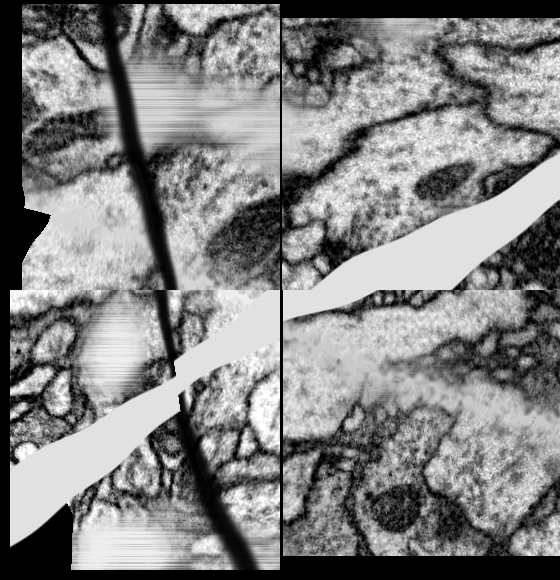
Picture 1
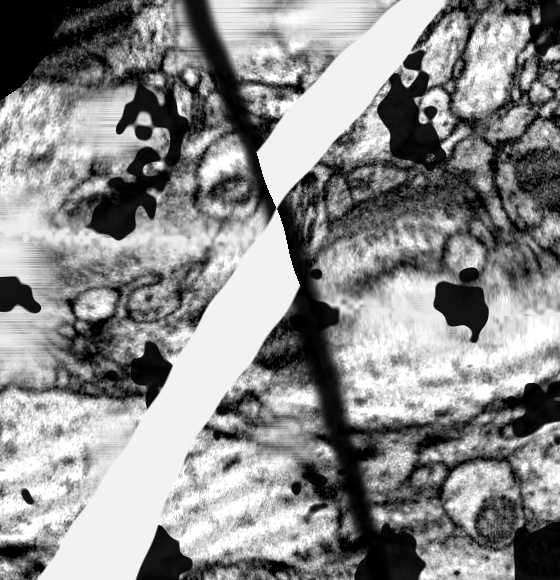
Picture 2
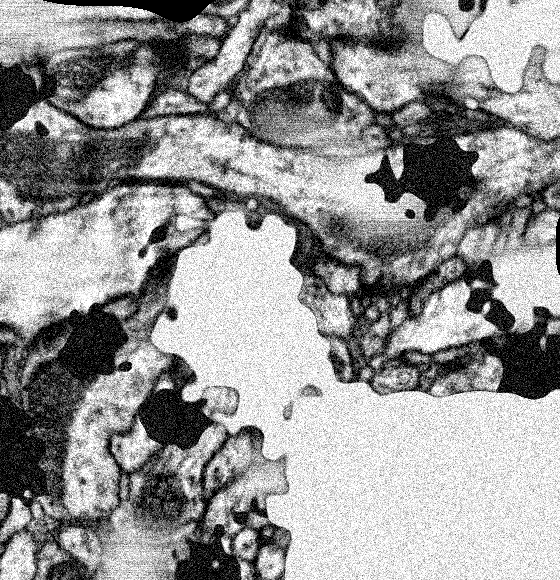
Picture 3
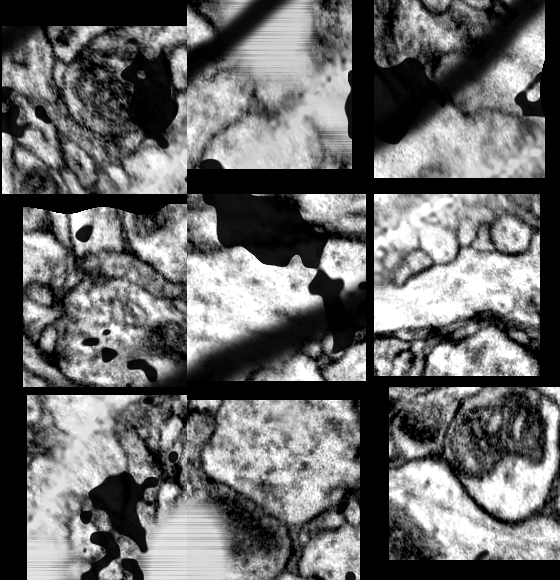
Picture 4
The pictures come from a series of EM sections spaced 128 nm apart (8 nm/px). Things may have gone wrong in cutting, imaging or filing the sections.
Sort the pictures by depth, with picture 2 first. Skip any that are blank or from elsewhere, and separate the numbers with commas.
2, 3, 4, 1

